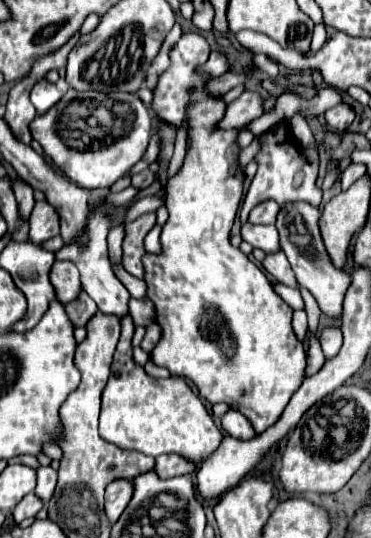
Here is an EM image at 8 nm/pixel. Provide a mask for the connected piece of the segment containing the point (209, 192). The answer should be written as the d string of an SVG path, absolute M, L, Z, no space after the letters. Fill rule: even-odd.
M184 33L184 35L180 37L180 41L170 49L170 67L168 67L162 75L158 75L158 85L156 85L156 89L152 91L152 93L154 93L154 99L152 99L150 107L152 107L154 115L156 115L160 121L164 121L164 123L168 123L170 127L174 127L174 131L180 131L182 125L184 125L184 121L186 121L186 137L188 137L188 141L190 141L190 147L188 147L188 151L186 151L186 157L184 157L182 167L180 167L180 169L176 171L176 175L172 175L172 177L168 179L168 183L166 183L166 209L168 209L170 217L168 217L166 225L162 227L162 237L160 237L160 241L162 241L162 253L160 253L160 255L146 253L146 257L144 257L144 269L146 269L144 281L148 283L148 299L154 301L154 305L156 305L156 321L158 321L158 325L162 327L162 339L160 339L160 343L154 347L154 351L150 353L150 359L152 359L156 365L166 367L166 369L170 371L170 375L184 377L184 379L192 381L192 383L198 387L200 397L204 397L204 399L210 401L212 405L224 401L224 403L228 403L232 409L238 409L238 411L252 423L256 435L260 435L260 433L264 433L270 425L274 425L274 423L280 419L280 415L282 415L284 407L288 405L290 397L296 393L296 389L298 389L298 387L302 385L302 381L306 379L306 373L304 373L304 371L306 371L306 365L308 365L308 363L306 363L304 343L298 341L298 337L294 335L292 325L290 325L290 323L292 323L292 307L286 305L286 303L274 293L272 283L268 281L268 277L266 277L240 249L234 249L234 247L230 245L230 239L228 239L228 237L230 237L232 223L234 223L236 213L238 213L238 207L240 207L242 197L244 197L244 181L246 181L246 175L244 175L244 169L238 167L238 153L240 153L240 149L238 149L238 145L236 145L238 129L228 129L228 131L224 131L224 129L218 127L218 123L222 121L222 117L224 117L224 113L226 113L226 103L224 103L222 97L214 97L214 95L210 95L210 93L206 91L206 83L210 81L210 75L198 73L198 67L208 61L208 55L210 55L210 45L208 45L208 41L206 41L202 35L198 35L198 33Z

